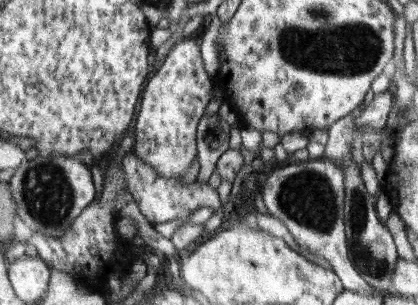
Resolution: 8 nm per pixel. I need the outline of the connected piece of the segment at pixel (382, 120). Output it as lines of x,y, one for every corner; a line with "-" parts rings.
386,91
374,94
370,103
363,106
356,112
354,127
372,127
374,131
382,131
388,123
388,113
392,109
395,101
394,94

